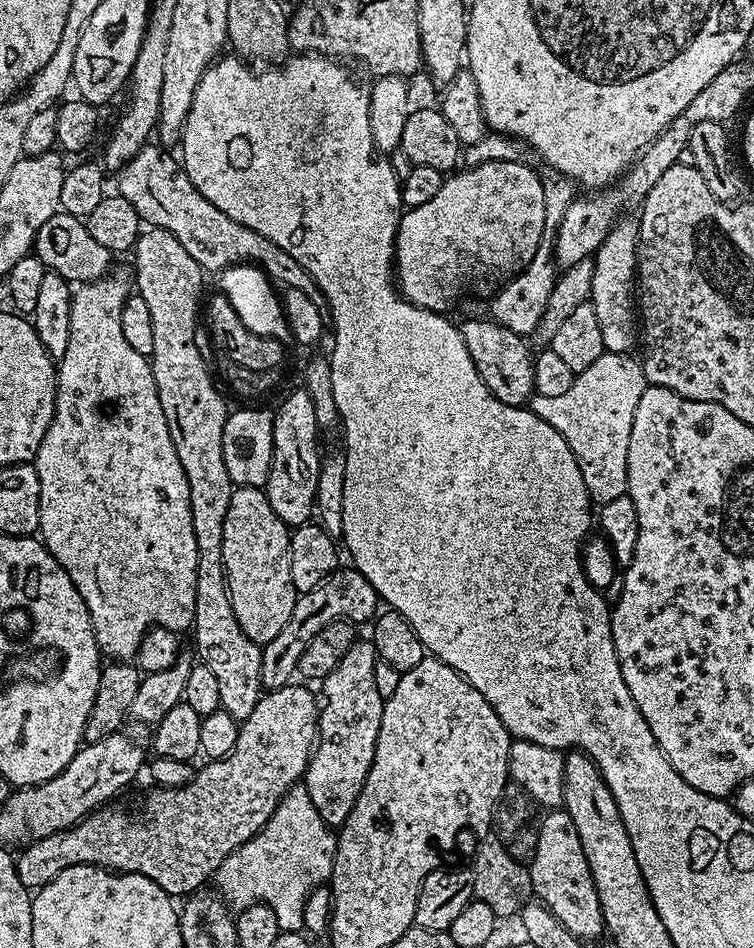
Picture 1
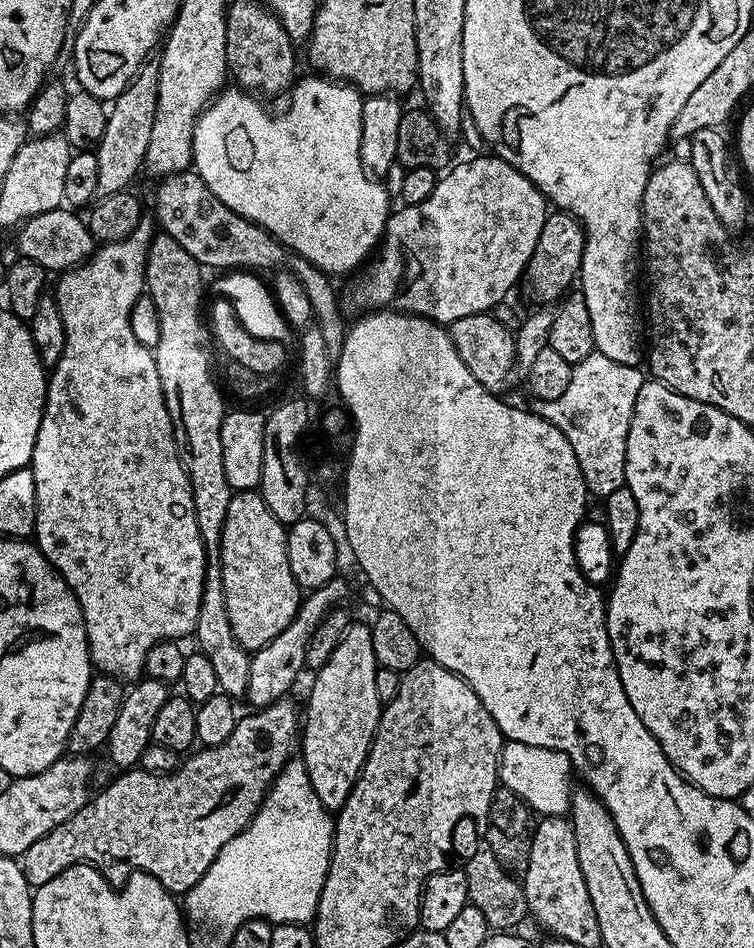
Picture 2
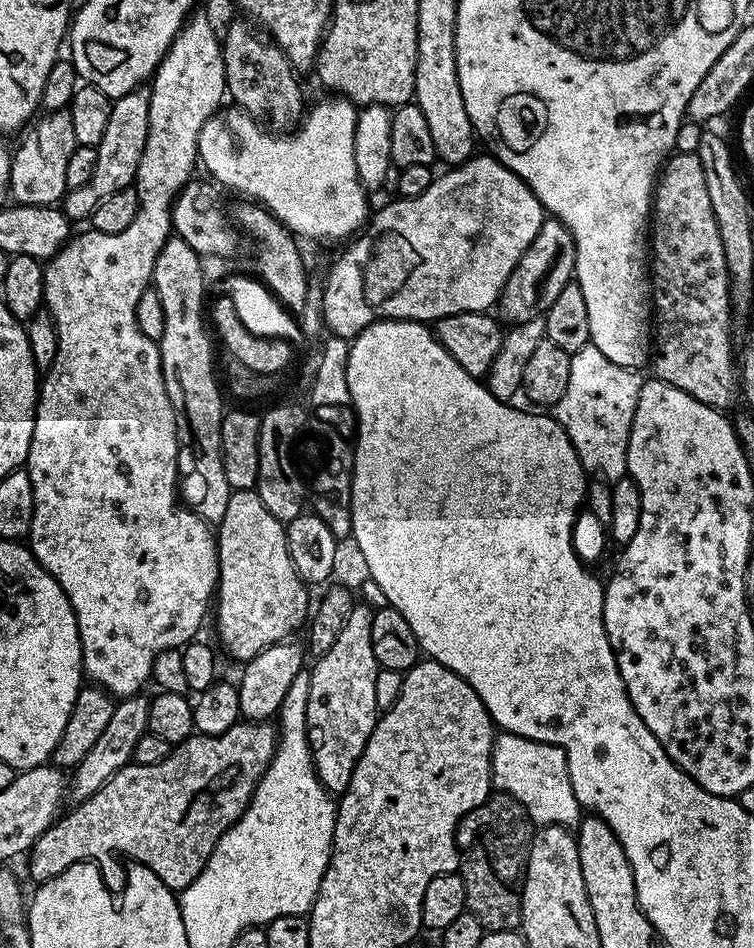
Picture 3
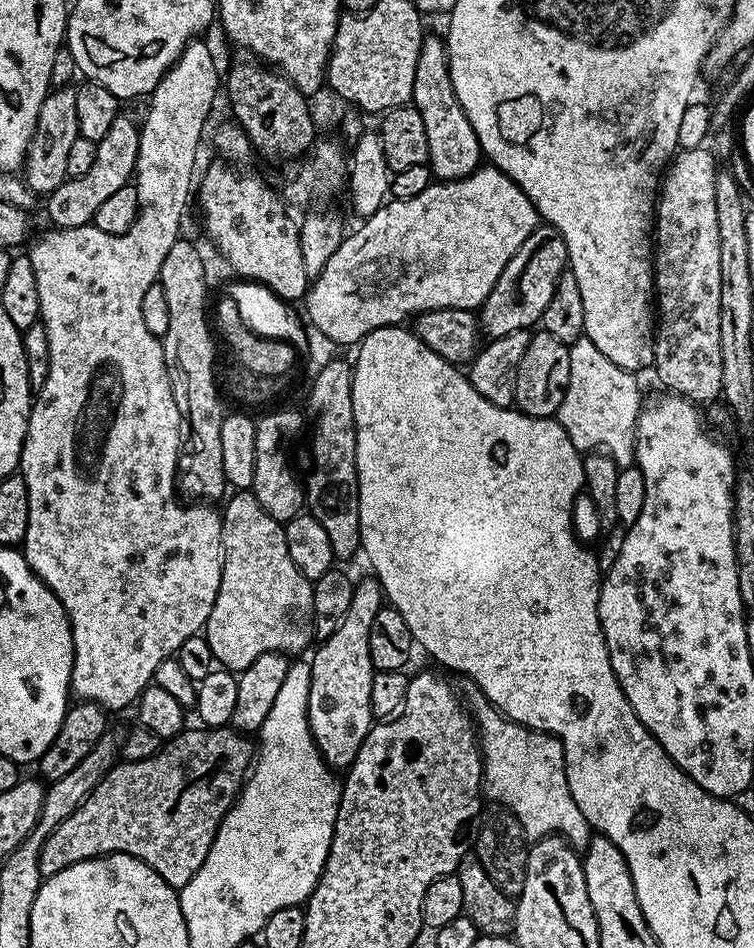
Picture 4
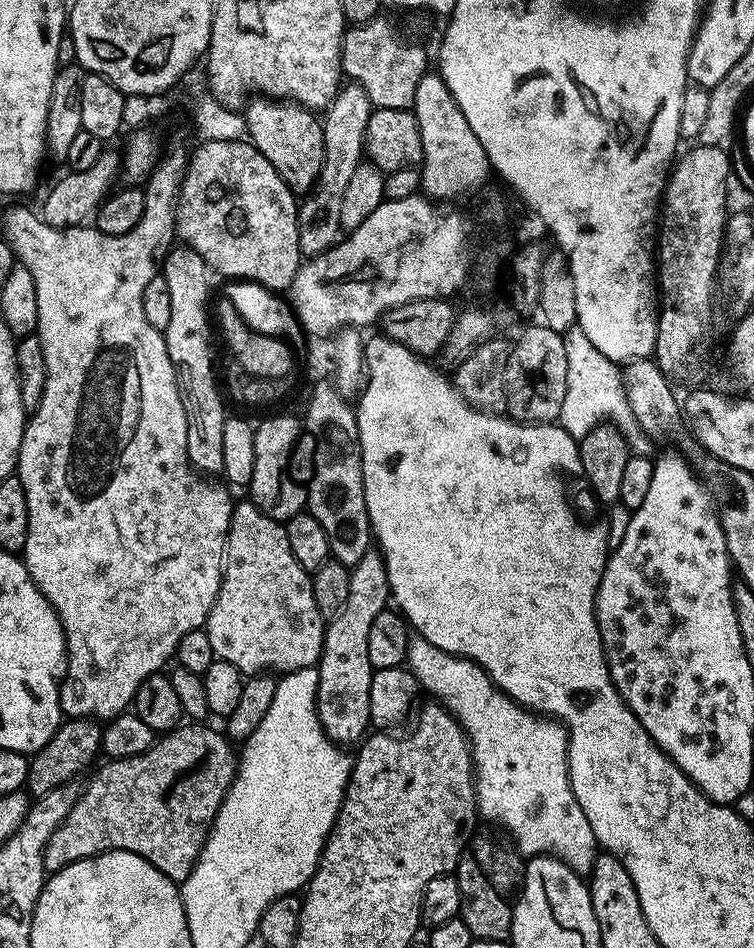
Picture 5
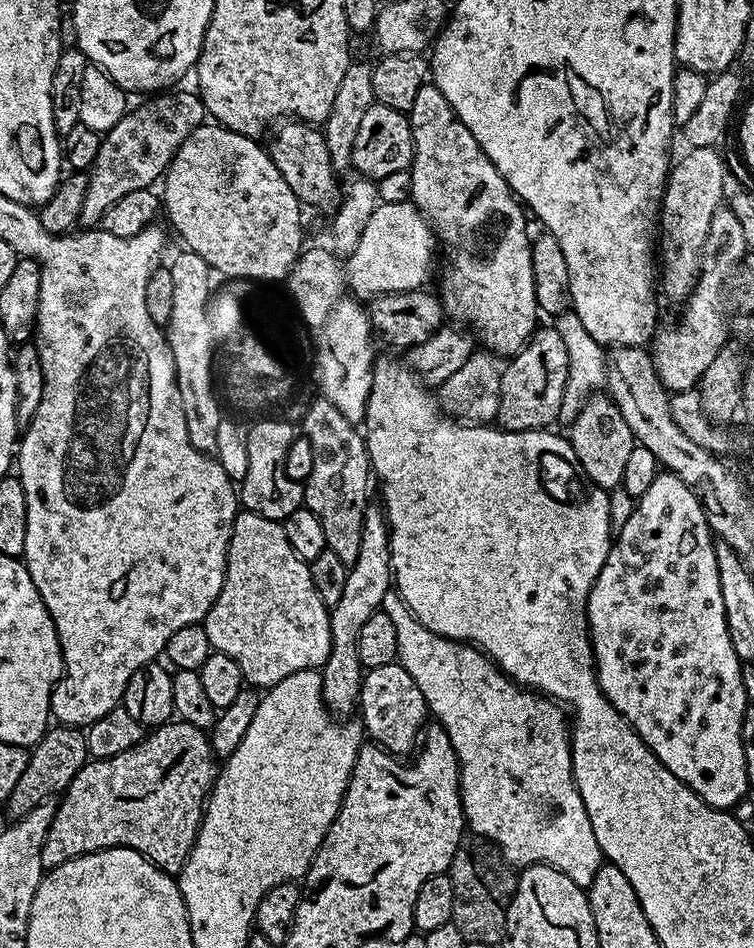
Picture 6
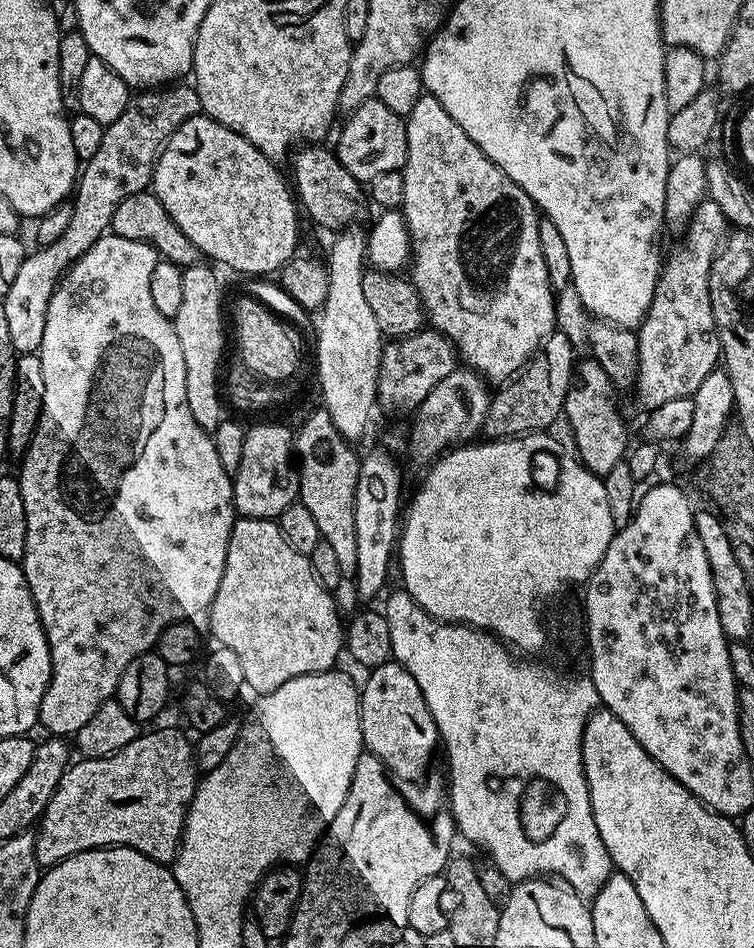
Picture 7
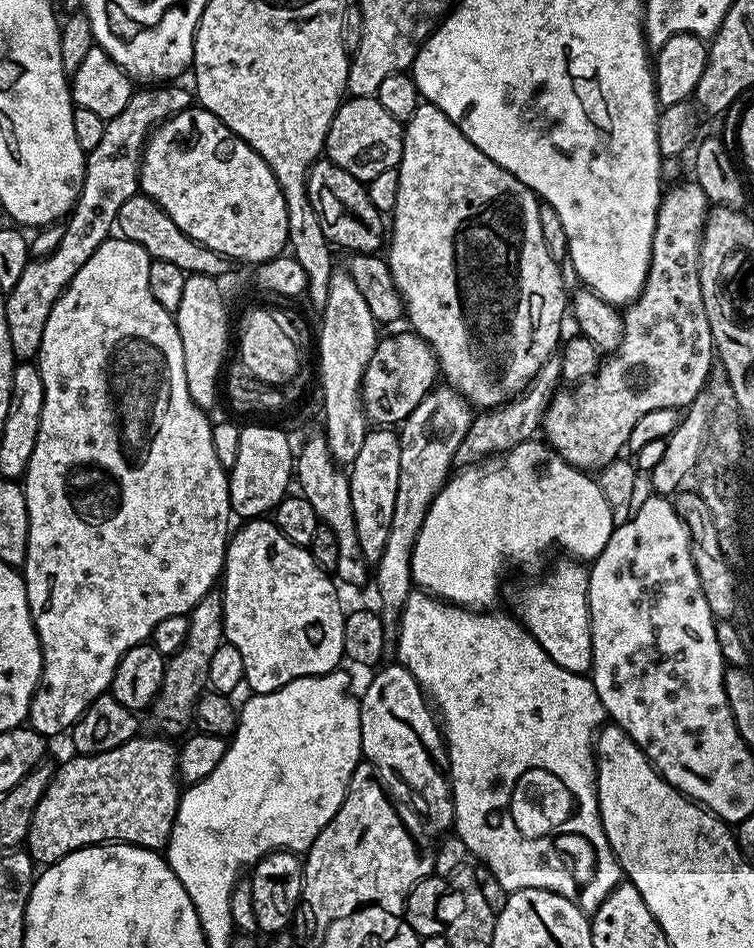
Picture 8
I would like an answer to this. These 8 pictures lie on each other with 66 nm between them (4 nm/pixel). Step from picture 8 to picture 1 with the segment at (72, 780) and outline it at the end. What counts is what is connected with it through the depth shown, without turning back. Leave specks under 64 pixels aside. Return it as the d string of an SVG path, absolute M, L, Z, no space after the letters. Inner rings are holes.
M293 682L287 684L285 688L273 688L265 691L260 697L258 706L254 706L254 714L250 714L250 718L246 718L240 724L240 733L238 734L238 742L236 749L230 754L223 756L221 760L208 760L205 768L202 767L197 771L195 778L188 784L183 784L181 788L162 788L153 787L153 792L148 792L141 802L140 808L136 808L131 812L128 808L112 808L116 806L105 806L97 811L90 813L70 828L64 828L61 832L55 832L49 836L44 836L41 840L33 840L23 849L21 856L15 857L16 869L18 870L18 878L22 878L22 886L26 886L30 890L39 890L49 884L58 874L62 874L62 870L66 870L70 866L78 866L79 864L94 864L101 868L115 870L117 873L137 872L146 878L150 878L154 882L158 882L158 886L162 886L162 890L166 890L169 896L173 898L184 898L189 894L195 893L204 883L211 881L215 877L216 872L222 866L222 862L226 859L234 849L245 844L250 838L254 838L266 826L266 822L270 818L270 814L274 814L274 810L278 806L278 802L295 784L301 783L304 778L304 772L308 769L308 759L312 756L312 750L316 746L318 739L318 729L320 726L320 704L318 696L311 692L303 683Z

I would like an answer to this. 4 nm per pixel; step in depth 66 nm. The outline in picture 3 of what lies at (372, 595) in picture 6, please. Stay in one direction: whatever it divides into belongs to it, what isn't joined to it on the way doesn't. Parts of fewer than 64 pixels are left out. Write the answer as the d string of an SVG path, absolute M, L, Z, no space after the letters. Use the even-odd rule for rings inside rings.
M357 602L346 618L346 626L326 654L322 654L310 668L310 698L306 702L306 734L312 751L316 777L333 794L342 794L350 786L354 766L362 758L362 750L370 738L378 719L374 698L374 678L378 665L374 646L370 642L371 607Z

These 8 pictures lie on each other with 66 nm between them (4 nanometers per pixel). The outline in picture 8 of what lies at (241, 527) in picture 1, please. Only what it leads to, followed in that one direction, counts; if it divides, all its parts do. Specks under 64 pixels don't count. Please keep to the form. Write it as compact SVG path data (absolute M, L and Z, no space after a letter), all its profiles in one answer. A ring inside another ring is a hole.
M257 518L247 521L243 526L231 533L228 541L228 551L224 554L224 570L222 573L222 603L224 605L224 640L242 654L242 666L244 667L244 684L252 687L251 691L256 694L270 694L282 686L286 686L291 680L306 678L307 676L321 676L327 672L337 671L341 667L340 660L345 659L344 655L344 618L345 609L340 609L340 596L336 593L337 585L333 577L325 569L314 562L311 551L308 548L298 546L278 530L278 526L271 519Z

